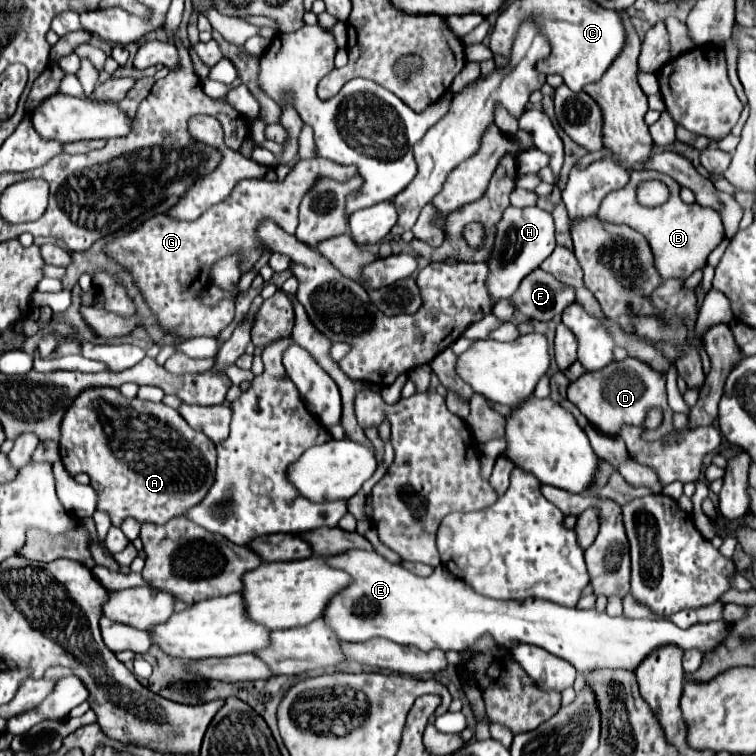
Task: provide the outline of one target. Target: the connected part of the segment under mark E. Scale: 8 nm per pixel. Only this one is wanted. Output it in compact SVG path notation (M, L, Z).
M345 551L327 557L325 563L347 571L353 579L329 599L323 613L323 621L341 641L355 643L385 637L421 651L463 651L481 635L489 633L501 647L509 649L513 641L531 643L569 661L577 671L589 673L595 669L635 671L645 657L665 645L677 645L683 651L699 649L701 653L709 653L723 643L731 631L731 625L725 621L695 623L681 629L669 619L609 617L595 609L581 611L543 599L525 599L523 603L499 601L475 593L469 585L461 583L461 579L449 575L445 567L437 567L429 577L417 577L403 565L389 563L377 551Z

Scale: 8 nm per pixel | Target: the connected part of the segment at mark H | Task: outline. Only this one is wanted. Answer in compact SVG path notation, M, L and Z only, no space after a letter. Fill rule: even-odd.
M509 207L501 221L497 223L497 237L495 237L495 247L493 255L489 259L489 293L493 295L495 301L511 297L521 279L535 271L545 257L551 255L555 249L555 225L551 213L539 209L539 207L527 207L527 209L517 209Z

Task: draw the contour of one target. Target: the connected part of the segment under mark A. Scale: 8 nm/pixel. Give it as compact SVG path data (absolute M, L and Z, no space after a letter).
M95 387L83 391L65 413L61 425L61 459L71 475L87 473L91 477L89 485L97 493L97 509L109 513L113 525L119 527L127 517L141 523L167 523L177 515L185 515L213 485L217 451L205 433L189 427L187 421L165 403L127 399L119 389Z

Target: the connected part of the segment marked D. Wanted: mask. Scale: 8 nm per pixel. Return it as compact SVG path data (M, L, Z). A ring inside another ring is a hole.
M627 357L623 361L611 361L609 367L603 367L601 371L581 375L575 383L569 385L567 397L589 419L589 423L597 427L597 431L603 431L603 435L609 437L617 437L623 425L641 425L647 415L647 409L653 405L659 405L663 409L663 423L655 431L645 429L641 437L645 441L659 441L673 429L673 411L667 405L665 377L633 357Z

